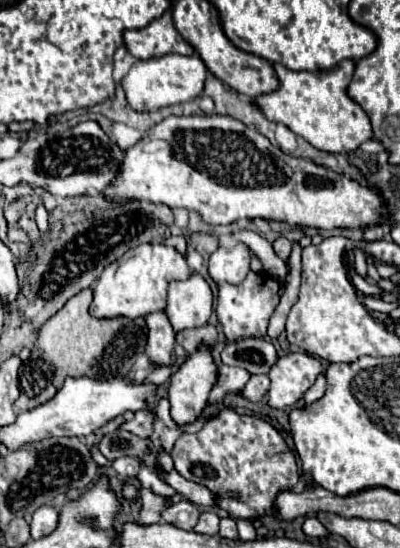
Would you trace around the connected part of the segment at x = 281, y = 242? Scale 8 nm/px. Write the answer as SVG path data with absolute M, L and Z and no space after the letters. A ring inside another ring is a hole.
M275 238L273 242L271 242L271 246L273 246L273 250L275 250L275 254L281 258L281 260L287 260L287 256L289 256L289 252L291 252L291 242L287 240L287 238Z

